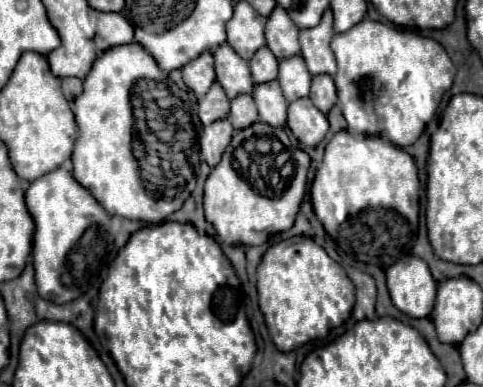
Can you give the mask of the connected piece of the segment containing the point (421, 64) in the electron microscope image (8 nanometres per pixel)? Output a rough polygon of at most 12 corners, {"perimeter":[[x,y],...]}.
{"perimeter":[[371,19],[337,33],[349,133],[413,145],[451,87],[441,43]]}

